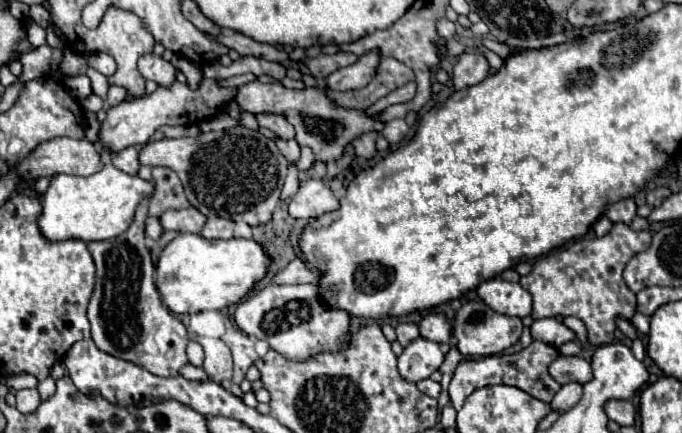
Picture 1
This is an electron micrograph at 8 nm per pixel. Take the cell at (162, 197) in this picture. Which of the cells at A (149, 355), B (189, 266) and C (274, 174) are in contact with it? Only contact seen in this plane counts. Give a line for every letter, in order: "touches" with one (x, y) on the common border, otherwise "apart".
A: touches (148, 205)
B: apart
C: touches (179, 181)

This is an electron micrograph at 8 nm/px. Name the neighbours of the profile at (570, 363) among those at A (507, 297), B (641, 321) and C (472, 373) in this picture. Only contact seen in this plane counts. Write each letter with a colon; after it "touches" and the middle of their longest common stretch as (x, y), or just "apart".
A: apart
B: apart
C: touches (550, 374)

